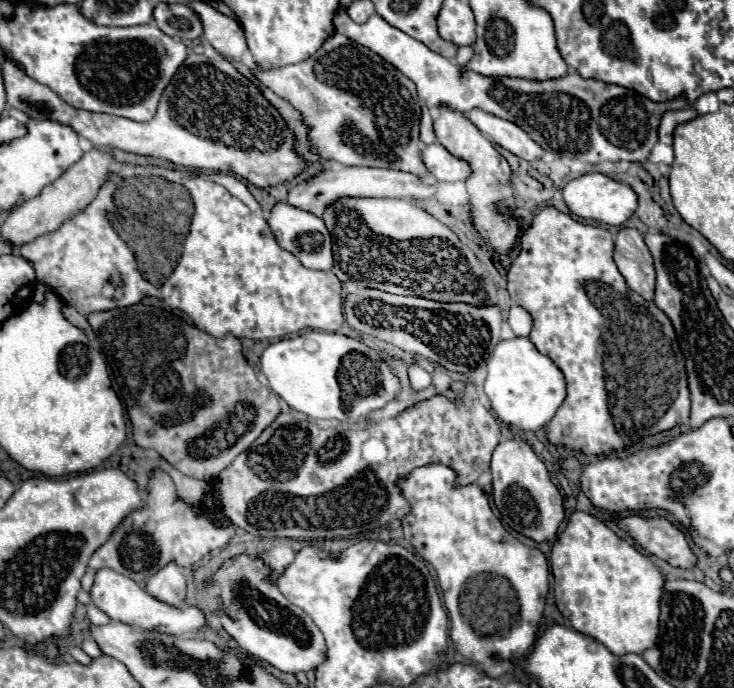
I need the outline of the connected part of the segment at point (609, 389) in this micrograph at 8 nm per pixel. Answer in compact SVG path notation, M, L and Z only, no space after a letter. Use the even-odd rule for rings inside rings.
M545 207L541 209L531 225L521 233L521 249L519 255L513 259L509 273L507 273L507 291L511 295L511 299L521 305L523 309L527 309L533 317L533 331L529 333L529 341L543 353L547 355L563 373L565 381L567 381L567 397L561 403L561 407L557 409L557 413L553 415L553 419L547 423L547 441L551 445L563 445L571 451L581 451L589 457L605 457L609 453L615 451L623 451L629 445L633 445L637 439L643 437L651 437L657 435L661 431L669 431L677 425L685 425L689 421L689 387L687 387L687 373L685 373L685 359L683 353L677 345L675 339L675 331L671 321L667 319L667 315L655 307L653 301L645 301L641 295L637 295L635 291L629 291L625 285L623 275L619 273L615 261L613 261L613 235L597 225L587 225L587 223L579 223L573 217L557 211L555 207Z

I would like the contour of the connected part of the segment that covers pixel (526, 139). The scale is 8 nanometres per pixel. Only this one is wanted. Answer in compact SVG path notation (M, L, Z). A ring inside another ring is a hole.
M471 109L467 117L483 131L487 139L491 139L495 145L511 151L513 155L525 159L525 161L535 161L543 155L543 149L515 123L495 117L487 111Z

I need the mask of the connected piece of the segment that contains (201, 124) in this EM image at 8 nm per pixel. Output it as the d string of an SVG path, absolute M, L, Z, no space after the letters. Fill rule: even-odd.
M191 53L175 73L171 83L167 85L167 89L163 91L157 115L147 123L137 123L117 115L91 113L83 109L77 111L75 107L65 103L57 93L53 93L47 85L41 85L35 79L27 77L25 71L13 61L5 61L3 79L7 89L7 103L11 109L21 111L29 117L37 117L37 119L49 117L59 123L71 125L81 137L89 139L95 147L113 147L129 153L161 157L183 167L195 167L205 171L219 171L219 173L231 171L239 177L245 177L249 183L257 187L271 187L271 185L285 183L287 179L293 179L297 173L301 173L305 167L301 157L293 151L293 133L283 125L281 115L263 99L259 89L223 57L219 57L219 65L213 65L211 59L207 59L205 55Z

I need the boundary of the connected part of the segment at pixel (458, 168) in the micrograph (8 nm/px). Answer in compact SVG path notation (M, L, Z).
M439 143L423 149L423 161L437 181L465 181L467 175L471 175L471 167L467 167L463 159L455 159L455 155L451 155Z

